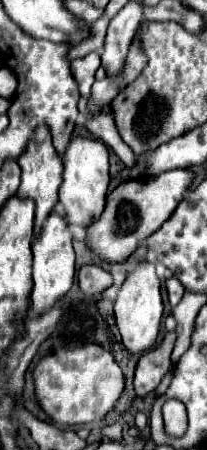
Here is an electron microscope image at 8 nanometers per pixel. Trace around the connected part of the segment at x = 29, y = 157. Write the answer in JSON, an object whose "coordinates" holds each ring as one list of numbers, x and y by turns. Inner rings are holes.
{"coordinates":[[47,126,35,128,35,138,31,138,31,146,27,146,27,150,19,156,19,166,21,166,21,186,19,186,17,194,21,198,35,200,35,206,37,206,35,208,35,234,37,234,37,230,41,228,45,218,51,214,53,206,59,202,57,190,61,186,61,172,63,172,61,158,57,154,57,150,53,148,51,132,47,130]]}

